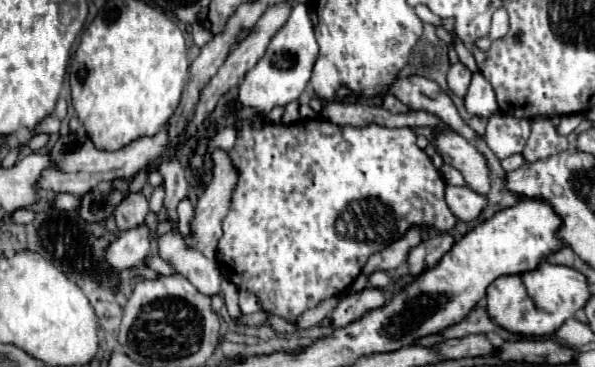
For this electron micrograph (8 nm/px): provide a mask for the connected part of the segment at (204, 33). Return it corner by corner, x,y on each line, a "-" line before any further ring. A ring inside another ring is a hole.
195,23
193,25
193,41
195,41
195,45
199,45
199,47
203,47
207,41
211,41
213,39
213,33
209,31
209,29
205,29
203,25
199,25
199,23

